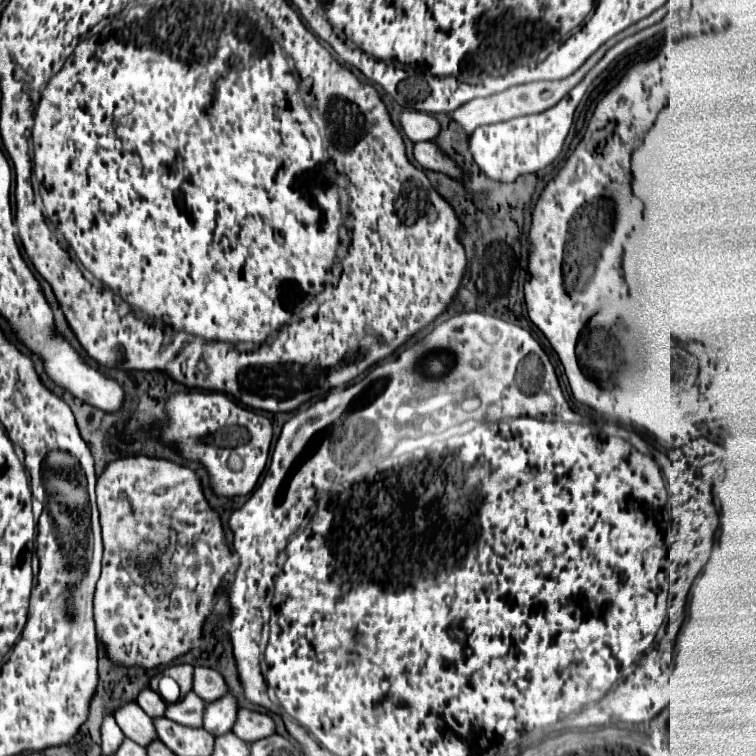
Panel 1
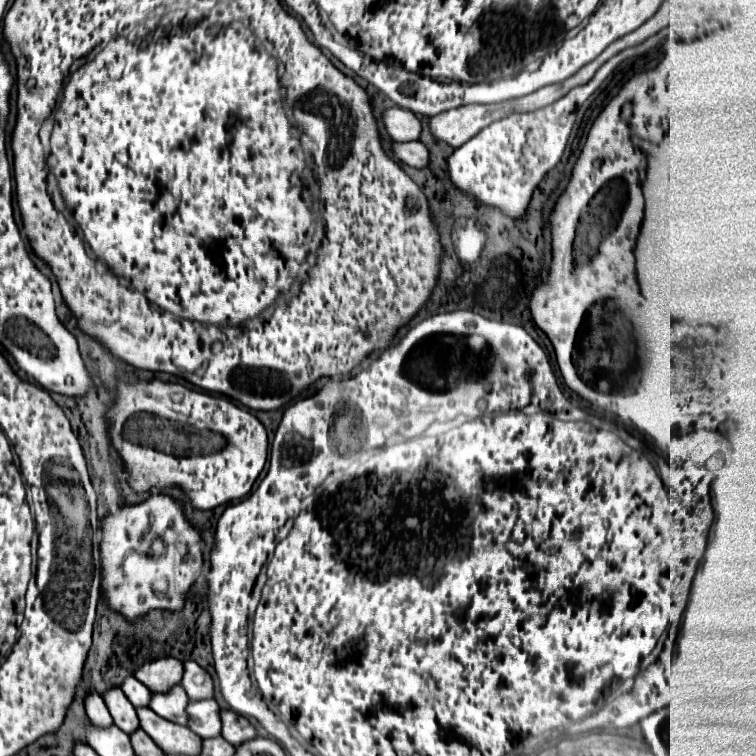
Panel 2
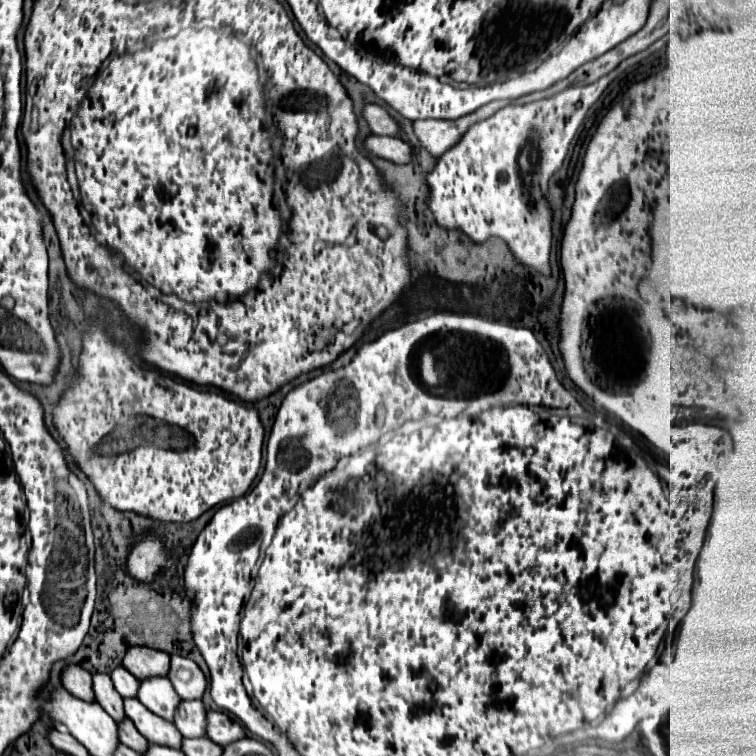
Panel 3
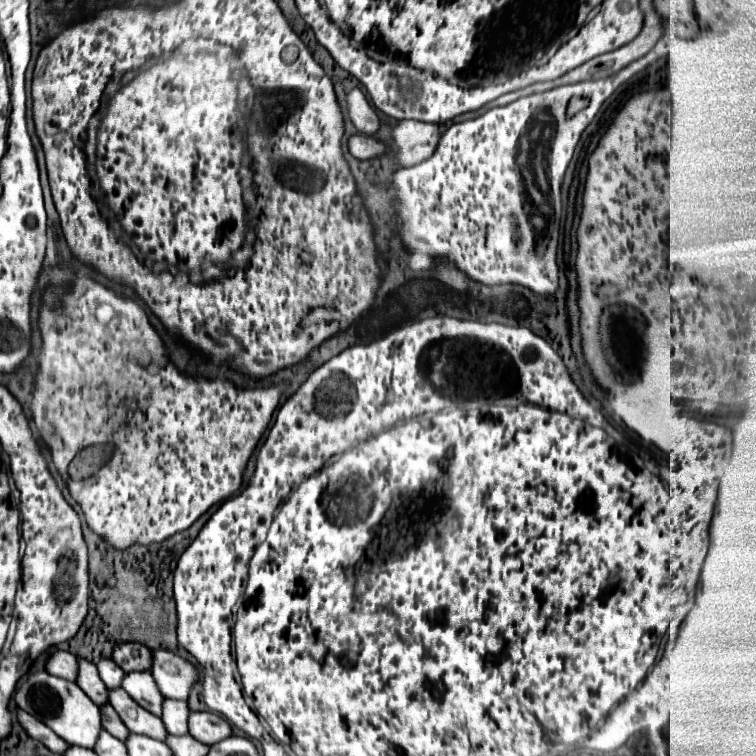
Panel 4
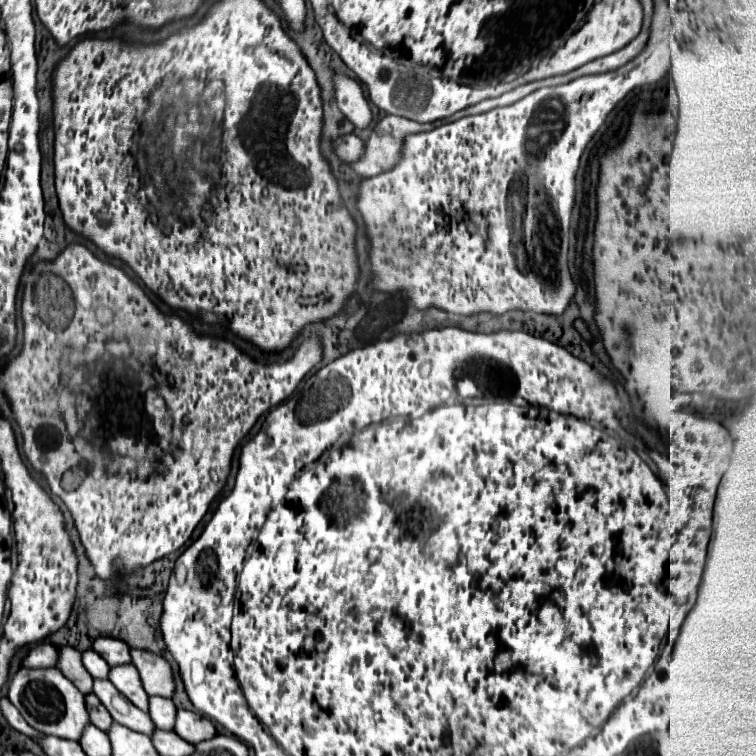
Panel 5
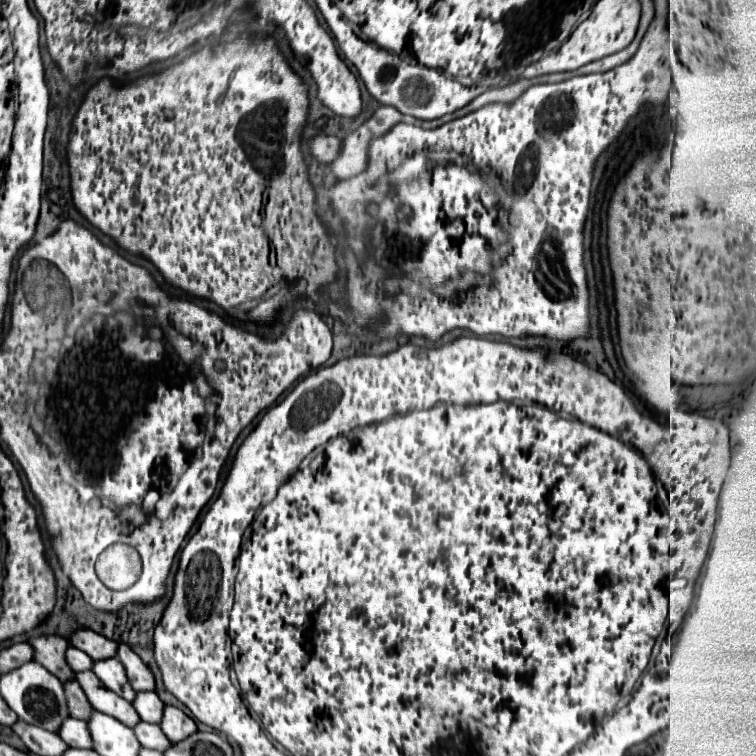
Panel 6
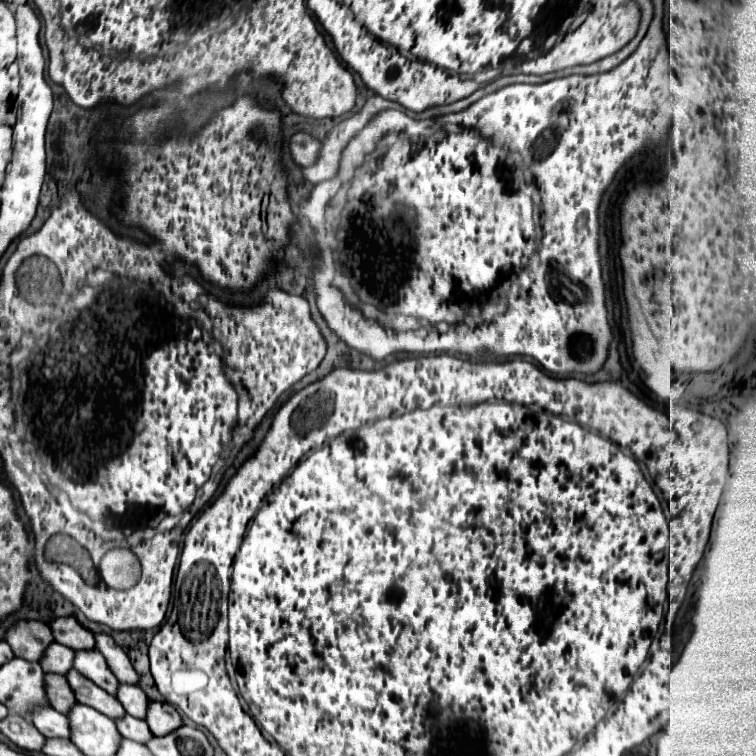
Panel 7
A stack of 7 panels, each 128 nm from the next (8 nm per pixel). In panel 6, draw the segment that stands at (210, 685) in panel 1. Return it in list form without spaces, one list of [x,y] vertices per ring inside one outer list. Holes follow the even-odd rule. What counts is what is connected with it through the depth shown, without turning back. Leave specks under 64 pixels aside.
[[[124,642],[118,644],[116,658],[124,664],[128,682],[130,682],[130,686],[136,692],[140,692],[140,690],[154,690],[154,676],[152,676],[152,672],[148,670],[148,666]]]

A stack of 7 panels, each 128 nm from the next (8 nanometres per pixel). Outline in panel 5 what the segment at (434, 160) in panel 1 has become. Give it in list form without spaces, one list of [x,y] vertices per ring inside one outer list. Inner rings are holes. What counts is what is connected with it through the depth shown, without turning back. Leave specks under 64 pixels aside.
[[[354,134],[338,136],[338,138],[334,140],[334,152],[336,152],[336,156],[338,156],[342,162],[350,164],[350,162],[358,160],[360,154],[362,154],[362,140],[360,140],[358,136],[354,136]]]

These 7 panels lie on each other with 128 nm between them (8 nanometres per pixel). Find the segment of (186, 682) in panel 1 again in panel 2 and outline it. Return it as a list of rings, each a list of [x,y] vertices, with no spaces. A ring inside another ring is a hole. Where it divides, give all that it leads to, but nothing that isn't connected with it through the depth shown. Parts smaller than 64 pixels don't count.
[[[158,658],[150,660],[136,668],[134,678],[138,678],[150,692],[166,692],[176,686],[182,678],[182,662],[176,658]]]

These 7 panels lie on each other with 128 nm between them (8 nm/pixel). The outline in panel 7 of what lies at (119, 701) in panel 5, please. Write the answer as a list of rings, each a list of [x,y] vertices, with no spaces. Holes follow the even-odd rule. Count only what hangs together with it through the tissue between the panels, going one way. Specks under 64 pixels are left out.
[[[76,670],[66,672],[66,680],[68,680],[68,684],[70,684],[70,688],[72,688],[74,696],[76,696],[76,702],[86,704],[86,706],[90,706],[90,708],[94,708],[94,710],[110,716],[112,720],[116,720],[116,718],[120,718],[120,716],[126,714],[124,708],[122,708],[122,704],[112,694],[104,692],[102,688],[98,688],[94,682],[90,682],[88,678],[84,678]]]

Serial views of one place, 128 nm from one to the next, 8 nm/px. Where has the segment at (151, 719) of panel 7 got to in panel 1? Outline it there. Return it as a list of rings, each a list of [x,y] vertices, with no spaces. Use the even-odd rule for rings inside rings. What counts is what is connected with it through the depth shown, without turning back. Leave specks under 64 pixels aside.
[[[238,710],[236,724],[232,726],[232,732],[244,740],[244,742],[256,742],[260,738],[274,734],[274,722],[266,714],[258,714],[252,710]]]

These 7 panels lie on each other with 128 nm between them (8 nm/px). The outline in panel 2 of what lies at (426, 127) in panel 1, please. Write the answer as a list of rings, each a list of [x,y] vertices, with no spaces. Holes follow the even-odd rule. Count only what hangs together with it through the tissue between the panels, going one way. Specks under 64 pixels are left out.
[[[398,106],[384,110],[382,124],[384,124],[386,132],[390,134],[390,138],[396,140],[396,142],[418,140],[420,130],[422,130],[420,120],[412,112],[408,112],[404,108],[398,108]]]

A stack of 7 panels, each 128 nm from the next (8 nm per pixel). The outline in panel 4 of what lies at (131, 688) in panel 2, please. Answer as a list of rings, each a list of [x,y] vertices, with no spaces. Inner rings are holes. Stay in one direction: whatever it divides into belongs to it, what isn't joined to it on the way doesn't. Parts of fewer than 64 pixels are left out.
[[[110,658],[108,660],[100,660],[100,664],[96,664],[96,668],[98,668],[98,674],[100,674],[102,682],[108,688],[118,688],[120,686],[120,680],[124,676],[124,670],[120,670]]]

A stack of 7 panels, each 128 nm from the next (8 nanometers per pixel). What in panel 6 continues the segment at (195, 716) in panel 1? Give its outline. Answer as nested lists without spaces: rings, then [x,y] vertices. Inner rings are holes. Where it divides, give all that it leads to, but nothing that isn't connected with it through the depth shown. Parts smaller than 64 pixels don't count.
[[[108,658],[108,660],[96,660],[92,666],[92,672],[98,676],[98,680],[124,700],[134,700],[134,690],[128,684],[124,666],[120,664],[118,658]]]

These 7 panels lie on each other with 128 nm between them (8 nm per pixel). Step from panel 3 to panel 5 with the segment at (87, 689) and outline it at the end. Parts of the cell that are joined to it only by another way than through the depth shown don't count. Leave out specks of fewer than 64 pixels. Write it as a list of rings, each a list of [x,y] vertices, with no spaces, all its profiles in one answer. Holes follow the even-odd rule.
[[[40,642],[30,648],[26,658],[22,660],[22,666],[24,668],[52,668],[56,666],[56,660],[58,660],[56,646],[48,642]]]

